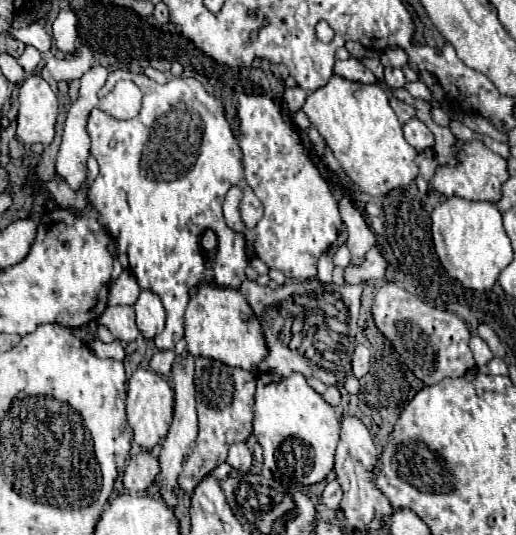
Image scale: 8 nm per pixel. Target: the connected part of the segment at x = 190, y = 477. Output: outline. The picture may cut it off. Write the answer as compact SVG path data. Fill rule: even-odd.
M196 357L196 403L198 403L198 439L192 455L184 463L184 473L178 479L178 487L192 493L194 487L228 457L228 447L236 441L248 441L252 435L254 419L254 387L256 377L244 369L224 365L214 359Z

